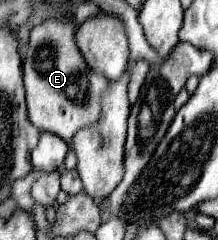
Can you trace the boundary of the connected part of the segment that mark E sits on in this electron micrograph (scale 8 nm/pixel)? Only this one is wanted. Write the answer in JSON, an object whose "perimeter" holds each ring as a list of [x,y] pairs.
{"perimeter":[[[70,17],[46,19],[30,31],[24,55],[24,87],[28,119],[38,131],[56,133],[64,141],[70,141],[76,131],[96,123],[100,93],[106,85],[106,77],[88,69],[82,53],[78,51]]]}

